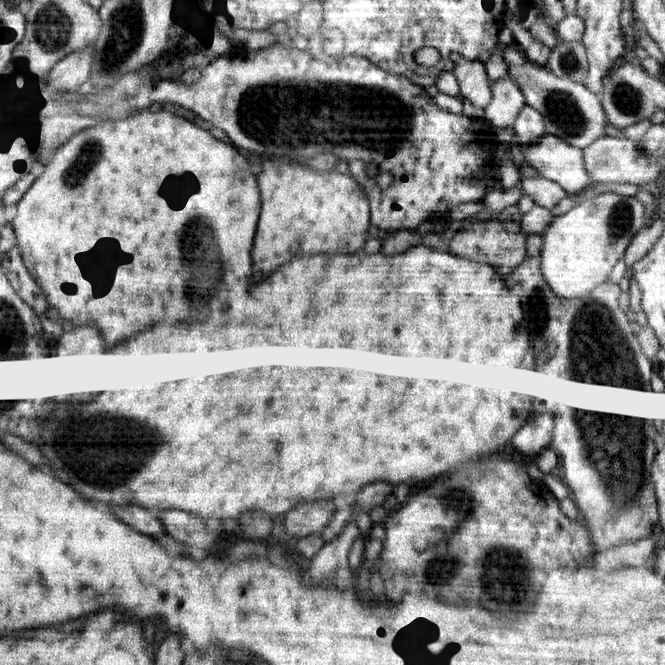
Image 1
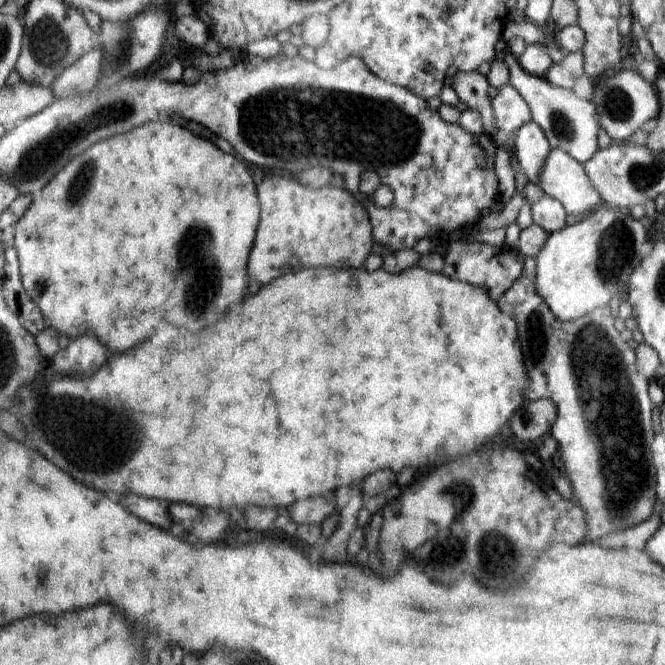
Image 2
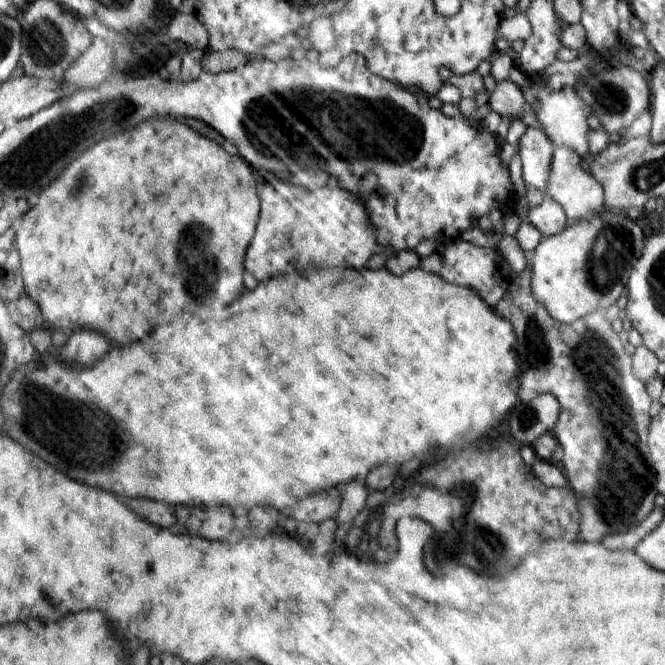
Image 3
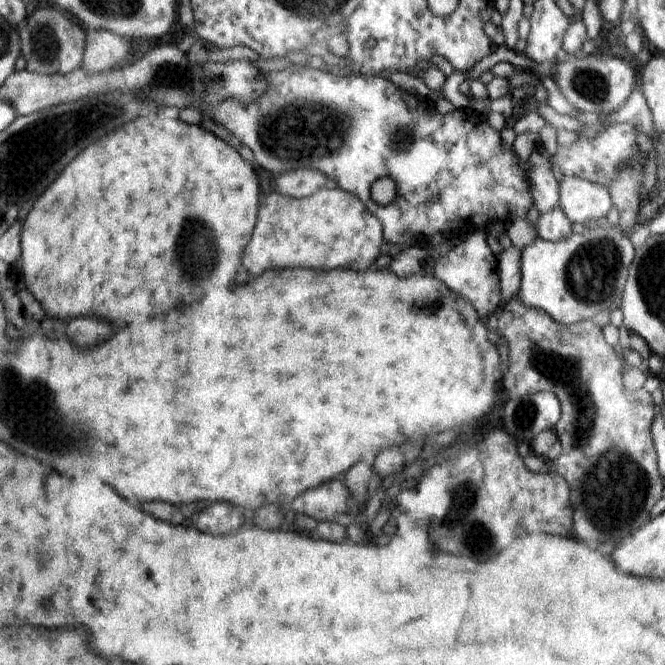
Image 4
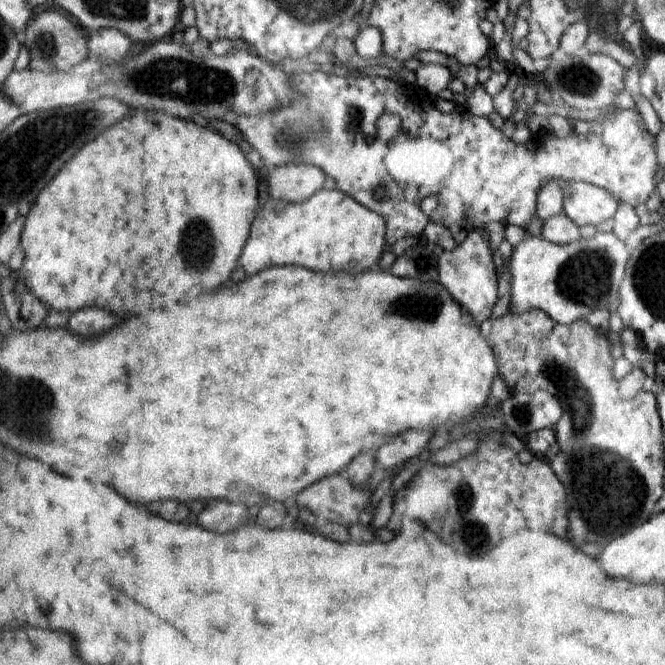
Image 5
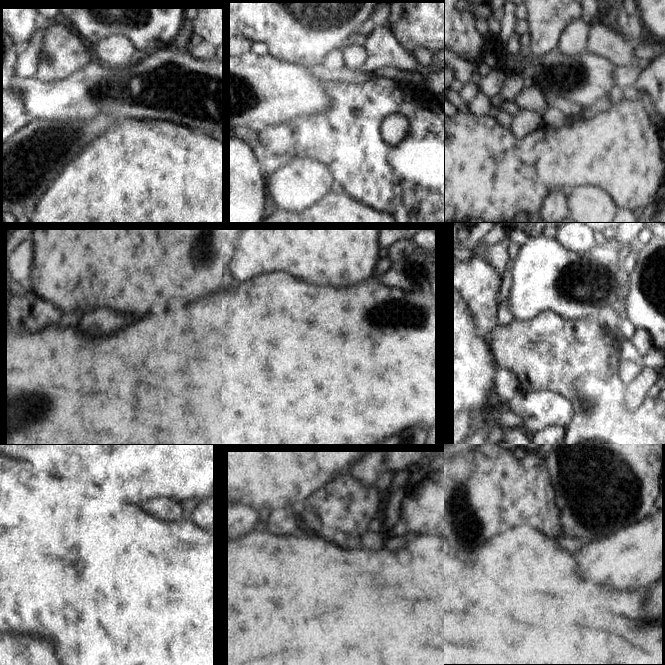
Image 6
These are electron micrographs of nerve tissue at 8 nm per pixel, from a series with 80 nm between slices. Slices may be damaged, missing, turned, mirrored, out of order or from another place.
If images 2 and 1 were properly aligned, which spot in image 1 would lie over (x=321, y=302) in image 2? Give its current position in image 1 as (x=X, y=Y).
(x=321, y=289)

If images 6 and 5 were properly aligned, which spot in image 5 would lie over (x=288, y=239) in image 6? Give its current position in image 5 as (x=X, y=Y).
(x=297, y=231)

